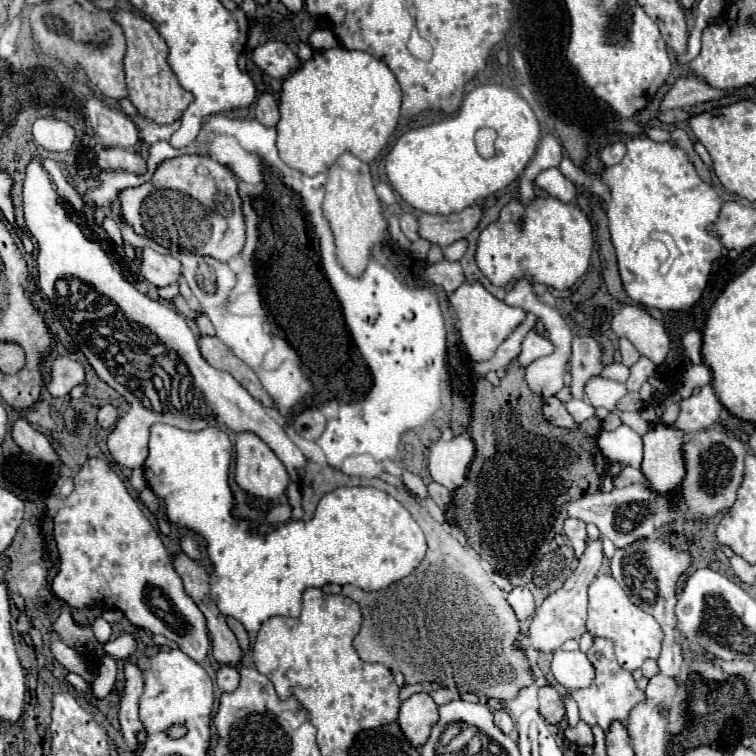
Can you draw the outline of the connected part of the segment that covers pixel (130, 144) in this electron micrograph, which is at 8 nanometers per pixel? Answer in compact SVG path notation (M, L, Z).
M95 97L87 99L85 113L91 121L95 135L101 141L101 147L133 149L135 143L139 141L139 131L133 125L133 121L125 113L105 107L99 99L95 99Z

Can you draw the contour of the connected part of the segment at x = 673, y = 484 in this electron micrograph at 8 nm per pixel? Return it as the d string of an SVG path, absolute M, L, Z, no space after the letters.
M657 423L643 435L643 443L645 443L643 473L647 477L649 489L657 493L677 489L685 477L681 453L683 431Z

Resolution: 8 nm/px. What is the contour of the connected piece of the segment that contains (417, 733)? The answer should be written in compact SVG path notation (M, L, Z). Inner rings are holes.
M415 693L403 701L399 711L399 725L413 747L421 747L437 721L437 705L429 693Z

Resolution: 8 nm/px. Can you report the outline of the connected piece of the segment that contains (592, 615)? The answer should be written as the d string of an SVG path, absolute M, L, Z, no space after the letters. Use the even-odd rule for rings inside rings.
M597 575L589 585L589 619L587 631L597 637L607 637L615 645L615 657L621 667L635 671L645 659L657 659L661 653L663 631L653 615L645 613L641 607L631 603L631 599L621 591L619 583L611 575Z

